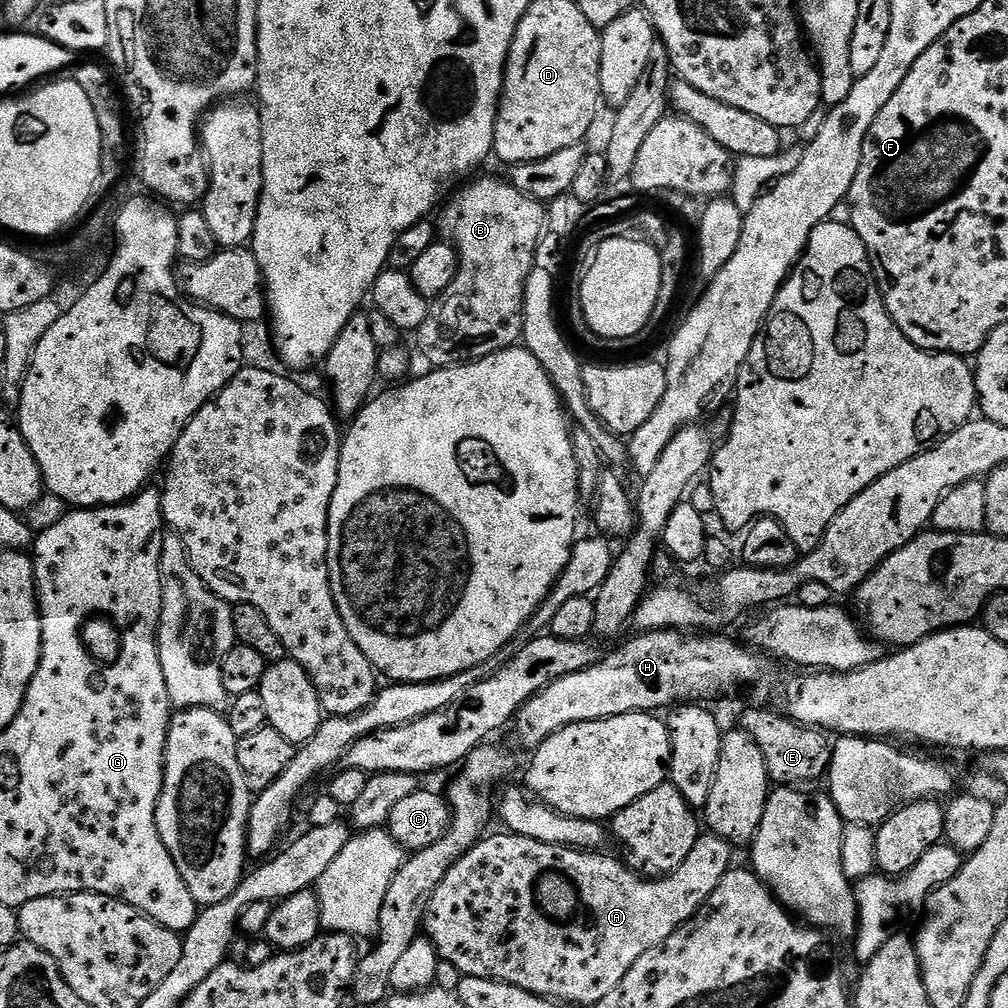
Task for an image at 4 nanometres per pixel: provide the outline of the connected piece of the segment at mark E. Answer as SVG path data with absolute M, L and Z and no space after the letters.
M768 708L746 709L740 716L738 728L758 742L762 758L766 758L769 781L773 785L808 786L811 780L823 781L827 777L832 761L832 744L821 729L810 728L791 720L783 711L771 712Z

